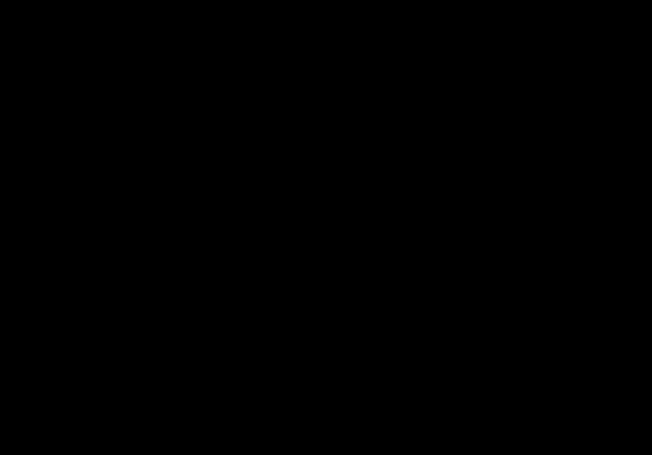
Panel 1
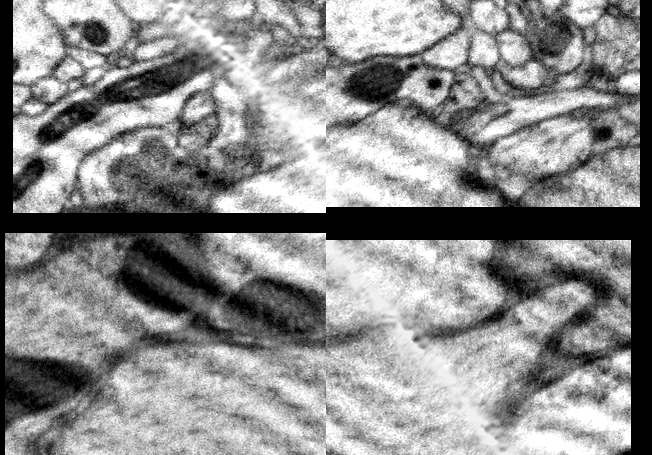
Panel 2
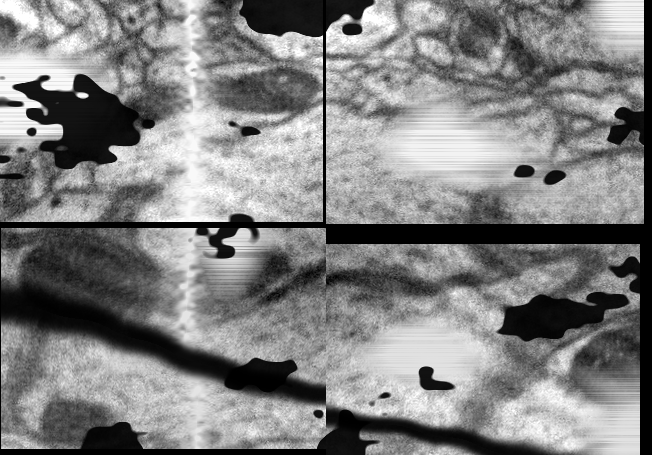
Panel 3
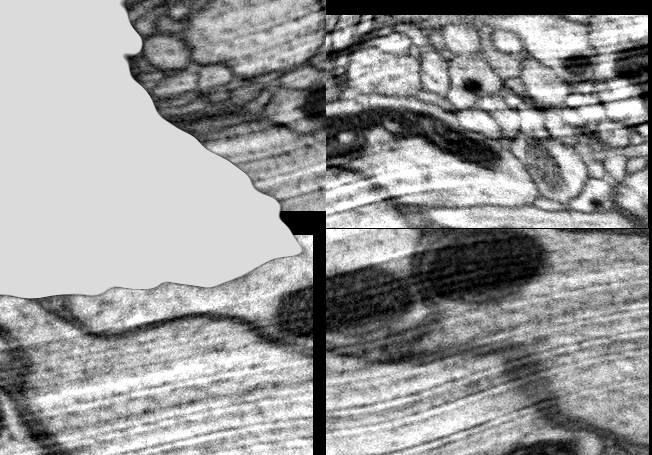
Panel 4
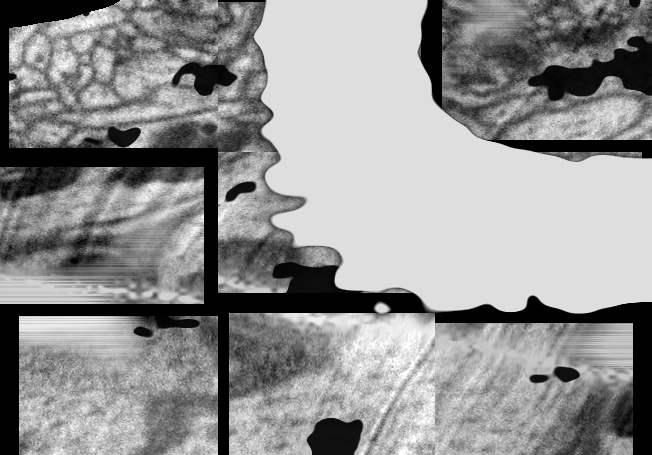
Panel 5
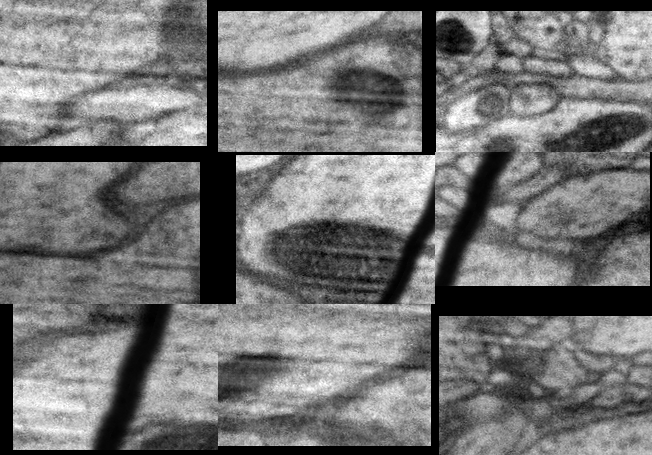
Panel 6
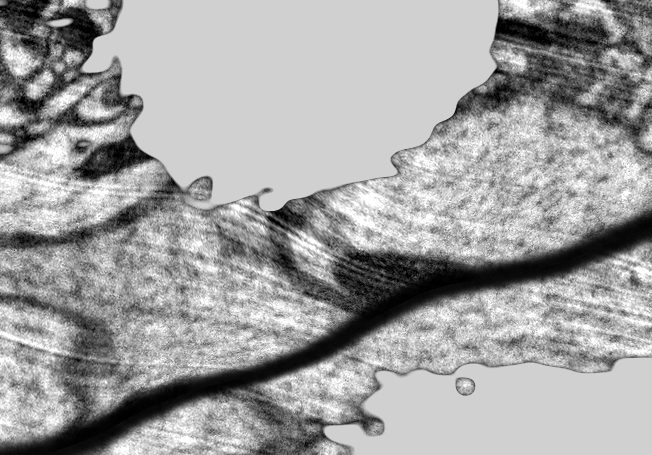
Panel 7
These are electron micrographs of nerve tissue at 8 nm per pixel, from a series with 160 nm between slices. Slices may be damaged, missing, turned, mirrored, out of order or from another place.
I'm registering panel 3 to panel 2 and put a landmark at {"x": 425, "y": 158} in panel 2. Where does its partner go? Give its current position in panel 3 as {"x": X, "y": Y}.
{"x": 346, "y": 165}

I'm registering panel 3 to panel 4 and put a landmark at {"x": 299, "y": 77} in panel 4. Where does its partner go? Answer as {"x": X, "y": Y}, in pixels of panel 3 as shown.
{"x": 297, "y": 60}

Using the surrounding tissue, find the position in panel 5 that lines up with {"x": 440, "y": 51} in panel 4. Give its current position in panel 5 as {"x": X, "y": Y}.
{"x": 91, "y": 65}

